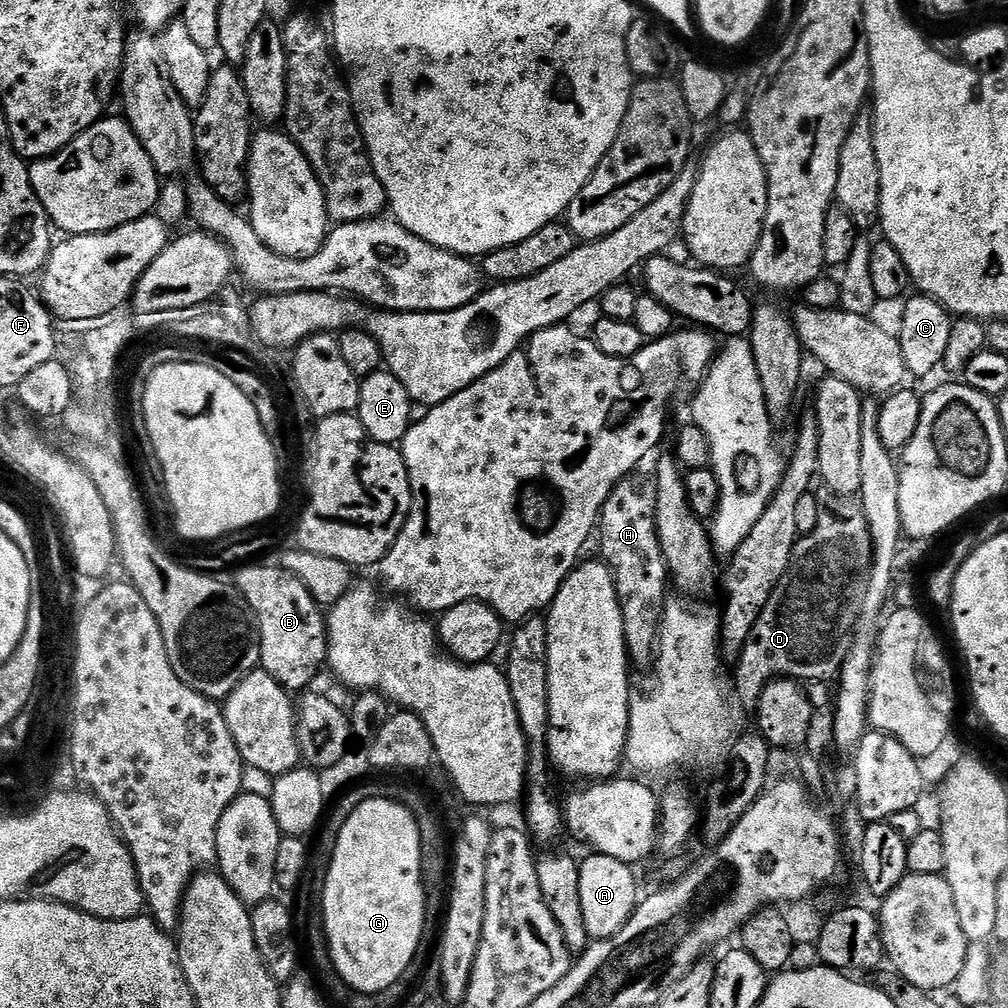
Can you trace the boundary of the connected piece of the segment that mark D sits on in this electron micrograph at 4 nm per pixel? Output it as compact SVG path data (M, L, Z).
M853 506L853 508L824 508L820 512L820 517L816 520L816 525L812 528L812 533L809 536L801 535L796 541L796 549L794 554L790 558L790 566L786 570L786 574L782 574L782 582L778 582L778 586L770 594L770 602L766 602L766 610L762 610L762 614L758 614L758 622L754 622L754 630L750 630L750 638L746 638L744 643L744 648L741 650L738 659L735 661L736 664L736 692L734 688L734 696L737 701L741 700L744 704L749 704L749 706L755 706L760 703L760 695L764 693L764 688L767 684L771 684L773 680L777 678L791 678L797 682L805 682L804 680L832 680L835 681L840 674L840 667L844 664L844 659L848 653L849 646L852 645L852 637L858 627L858 621L860 619L860 607L864 601L864 595L868 589L868 575L872 569L872 535L870 534L870 526L866 522L864 517L864 510L859 506Z

